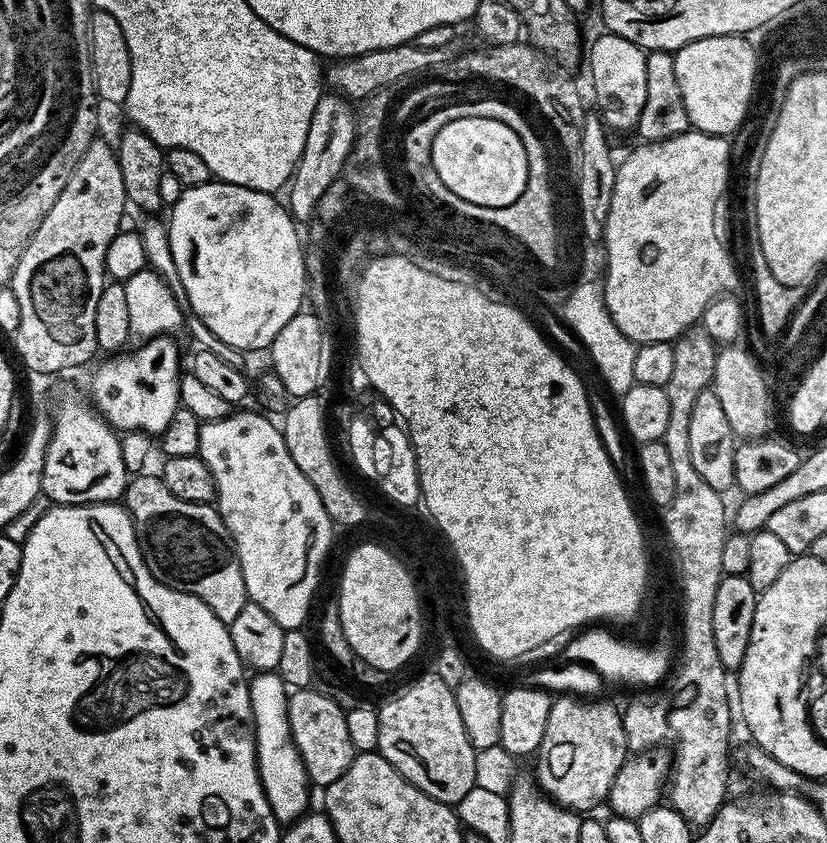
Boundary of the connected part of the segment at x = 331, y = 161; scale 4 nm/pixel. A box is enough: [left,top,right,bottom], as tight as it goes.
[286,94,356,222]

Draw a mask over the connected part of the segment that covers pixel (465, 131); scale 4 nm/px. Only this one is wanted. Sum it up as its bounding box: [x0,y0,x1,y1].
[430,118,528,208]

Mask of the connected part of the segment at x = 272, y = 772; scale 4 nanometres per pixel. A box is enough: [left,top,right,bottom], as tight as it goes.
[248,672,309,822]

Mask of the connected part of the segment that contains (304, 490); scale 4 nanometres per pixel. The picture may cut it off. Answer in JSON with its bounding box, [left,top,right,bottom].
[198,410,334,630]

